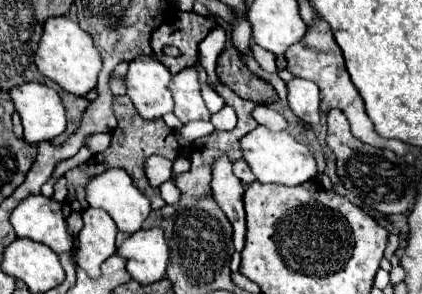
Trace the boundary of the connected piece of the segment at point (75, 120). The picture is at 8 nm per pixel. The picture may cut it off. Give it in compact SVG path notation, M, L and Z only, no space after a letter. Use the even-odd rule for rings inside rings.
M59 92L59 96L61 96L61 100L63 100L65 110L67 110L67 128L65 128L65 132L63 132L59 138L55 138L55 140L51 142L53 146L59 146L61 142L65 142L65 140L77 130L77 126L79 126L79 122L81 122L81 116L83 116L83 110L87 110L87 104L91 104L89 100L79 98L79 96L73 96L73 94L69 94L69 92Z

